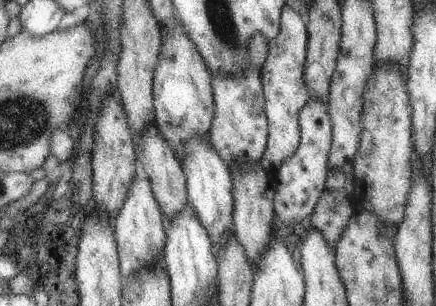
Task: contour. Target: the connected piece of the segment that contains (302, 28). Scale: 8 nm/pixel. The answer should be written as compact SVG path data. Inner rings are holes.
M284 4L280 10L280 29L268 40L265 60L260 68L260 83L264 96L264 113L268 120L268 135L263 156L258 160L261 168L269 174L273 184L273 170L288 159L297 148L300 139L298 112L310 99L303 73L307 48L305 19Z

